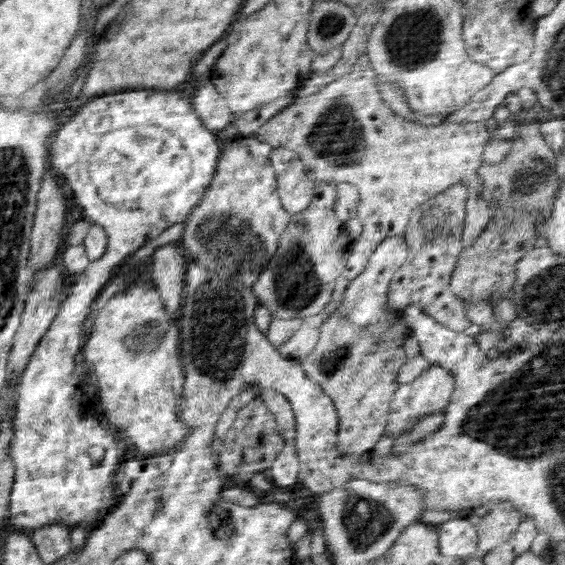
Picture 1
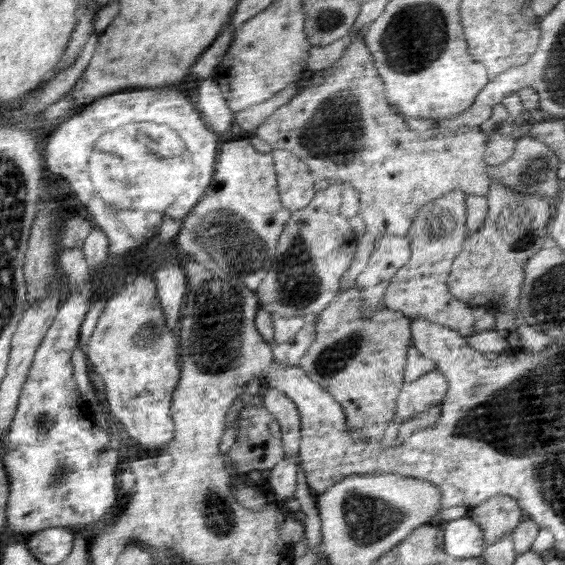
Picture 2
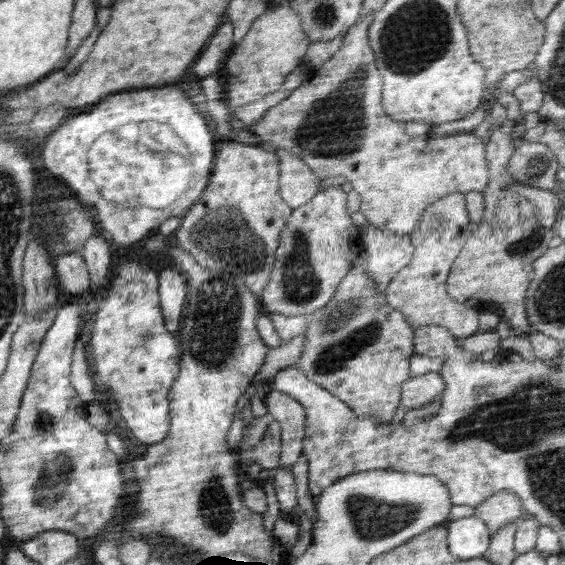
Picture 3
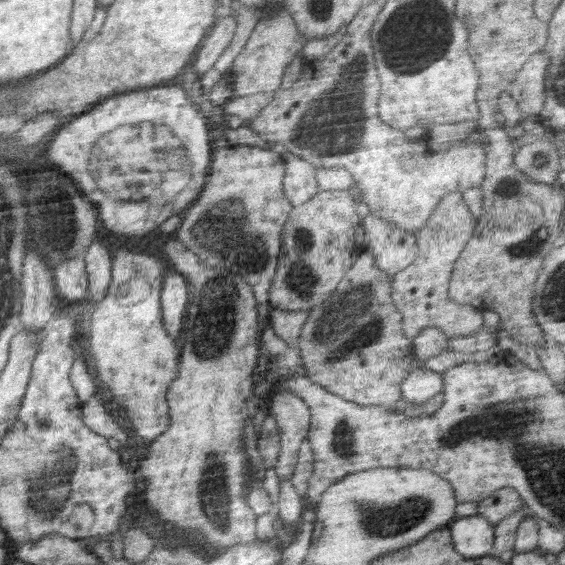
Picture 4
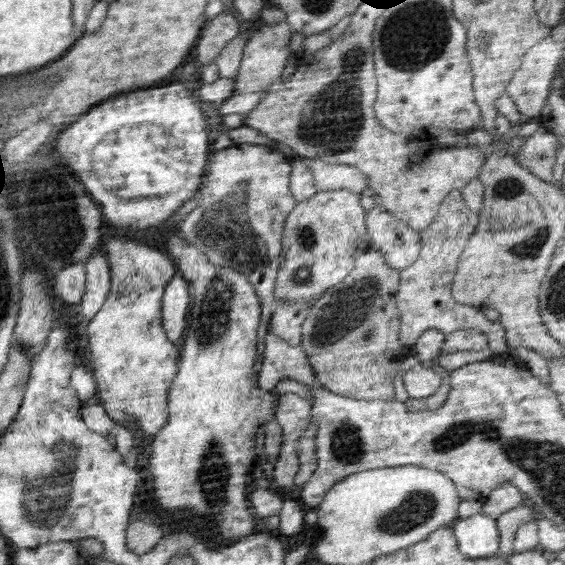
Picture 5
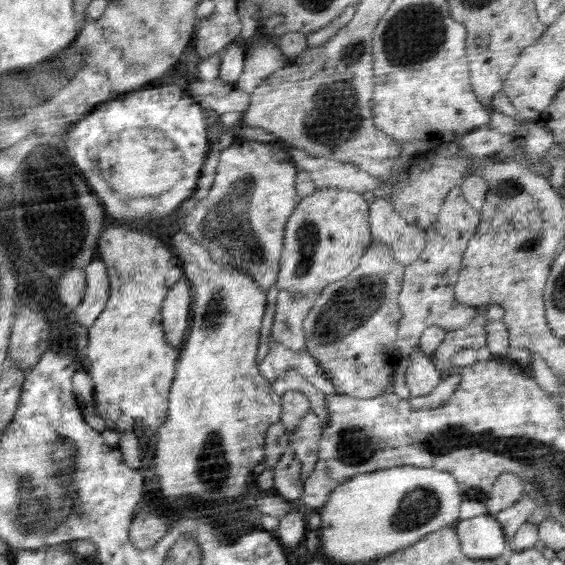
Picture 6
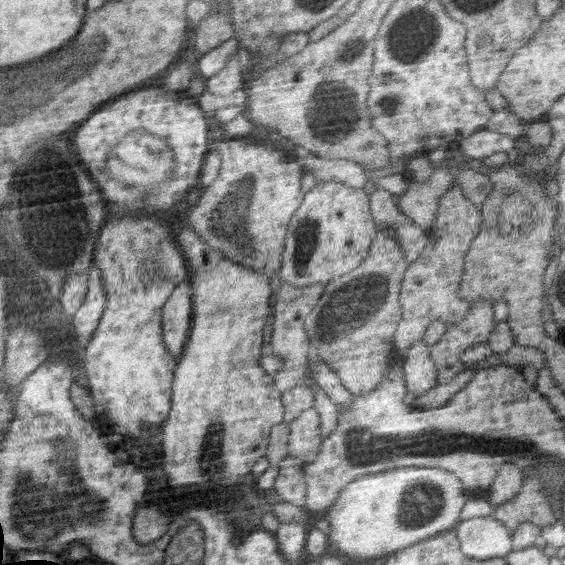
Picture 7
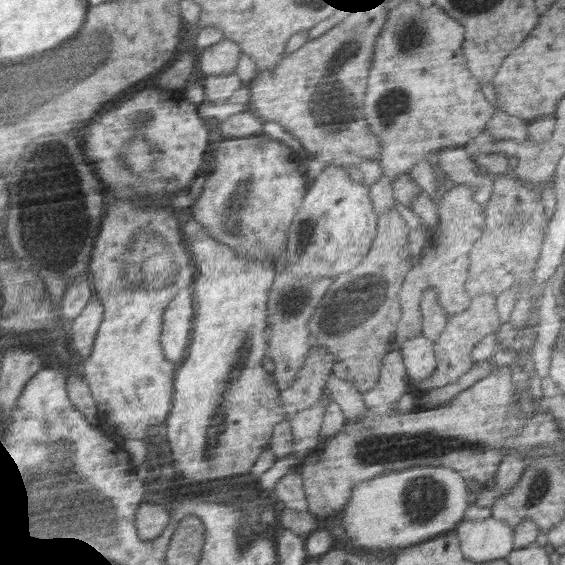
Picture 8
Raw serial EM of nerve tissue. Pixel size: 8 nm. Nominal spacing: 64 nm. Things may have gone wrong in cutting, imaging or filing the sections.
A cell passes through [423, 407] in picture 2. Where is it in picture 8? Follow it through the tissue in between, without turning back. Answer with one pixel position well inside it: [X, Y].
[418, 355]

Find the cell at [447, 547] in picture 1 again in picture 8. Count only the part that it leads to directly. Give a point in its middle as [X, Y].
[486, 540]

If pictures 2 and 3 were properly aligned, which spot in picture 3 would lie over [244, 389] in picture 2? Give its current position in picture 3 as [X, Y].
[244, 389]

